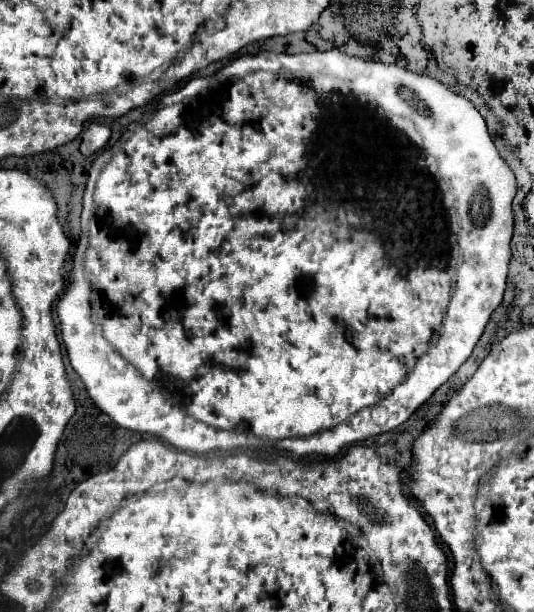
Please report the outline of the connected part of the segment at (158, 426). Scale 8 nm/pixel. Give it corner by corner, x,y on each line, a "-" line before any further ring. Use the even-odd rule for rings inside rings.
350,27
350,41
348,41
348,43
346,43
346,41
344,41
344,33
342,33
342,41
340,41
340,43
342,43
342,47
332,47
332,49
314,49
314,47
312,47
312,45
310,45
310,43
308,43
308,41
304,41
304,35
305,35
305,33
298,33
298,34
291,34
291,35
287,35
287,36
283,36
283,37
273,37
273,38
270,38
270,39
267,39
267,40
264,40
264,41
261,41
261,42
259,42
259,43
257,43
257,44
256,44
256,45
252,45
252,46
251,46
251,54
246,54
246,55
244,55
244,56
240,56
240,57
238,57
238,58
236,58
236,59
234,59
234,60
233,60
233,61
231,61
231,62
230,62
230,63
229,63
229,64
227,64
227,65
226,65
226,66
225,66
225,67
223,67
223,68
222,68
222,69
220,69
220,70
219,70
219,71
218,71
218,72
216,72
216,74
215,74
215,75
214,75
214,78
215,78
215,76
216,76
216,80
217,80
217,82
218,82
218,83
210,83
210,85
208,85
208,87
206,87
206,89
202,89
202,91
200,91
200,93
198,93
198,95
196,95
196,97
192,97
192,99
184,99
184,101
180,101
180,103
176,103
176,104
175,104
175,105
172,105
172,106
163,106
163,103
162,103
162,98
161,98
161,99
160,99
160,100
159,100
159,102
158,102
158,105
157,105
157,107
156,107
156,109
155,109
155,110
153,110
153,111
151,111
151,112
147,112
147,113
145,113
145,114
144,114
144,115
143,115
143,117
142,117
142,119
141,119
141,120
140,120
140,121
138,121
138,122
134,122
134,123
132,123
132,124
130,124
130,125
129,125
129,126
128,126
128,127
127,127
127,129
126,129
126,131
125,131
125,133
123,133
123,135
122,135
122,136
121,136
121,138
120,138
120,139
119,139
119,140
118,140
118,142
117,142
117,143
116,143
116,144
114,144
114,145
113,145
113,146
112,146
112,147
110,147
110,148
109,148
109,149
108,149
108,148
106,148
106,149
105,149
105,150
104,150
104,151
102,151
102,152
101,152
101,153
100,153
100,155
99,155
99,154
98,154
98,156
97,156
97,158
96,158
96,159
95,159
95,160
94,160
94,161
93,161
93,162
92,162
92,165
91,165
91,167
90,167
90,170
89,170
89,176
88,176
88,180
87,180
87,183
86,183
86,188
85,188
85,192
84,192
84,196
83,196
83,210
82,210
82,213
81,213
81,226
82,226
82,225
84,225
84,226
94,226
94,225
93,225
93,223
92,223
92,222
91,222
91,223
89,223
89,220
90,220
90,219
92,219
92,218
95,218
95,219
96,219
96,229
98,229
98,233
92,233
92,235
90,235
90,247
88,247
88,251
86,251
86,257
84,257
84,269
86,269
86,273
84,273
84,269
82,269
82,255
84,255
84,253
82,253
82,251
78,251
78,253
76,253
76,257
74,257
74,269
72,269
72,273
70,273
70,285
68,285
68,289
66,289
66,291
64,291
64,295
62,295
62,297
60,297
60,301
58,301
58,317
60,317
60,331
62,331
62,339
64,339
64,343
66,343
66,351
68,351
68,359
69,359
69,360
70,360
70,363
71,363
71,366
72,366
72,367
74,367
74,371
76,371
76,373
78,373
78,375
80,375
80,379
82,379
82,381
84,381
84,385
86,385
86,389
88,389
88,395
90,395
90,397
92,397
92,401
94,401
94,403
96,403
96,405
98,405
98,407
100,407
100,409
102,409
102,411
104,411
104,413
108,413
108,415
110,415
110,417
112,417
112,419
114,419
114,421
116,421
116,423
118,423
118,425
120,425
120,427
124,427
124,429
130,429
130,431
138,431
138,433
148,433
148,435
154,435
154,437
158,437
158,439
162,439
162,441
166,441
166,443
170,443
170,445
172,445
172,447
176,447
176,449
182,449
182,451
194,451
194,453
210,453
210,451
214,451
214,449
222,449
222,451
230,451
230,449
244,449
244,447
262,447
262,445
266,445
266,443
272,443
272,441
271,441
271,440
269,440
269,439
280,439
280,441
276,441
276,443
272,443
272,445
276,445
276,447
280,447
280,449
284,449
284,451
290,451
290,453
292,453
292,455
296,455
296,457
304,457
304,455
318,455
318,457
334,457
334,455
338,455
338,453
340,453
340,449
342,449
342,447
348,447
348,445
352,445
352,443
358,443
358,441
364,441
364,439
368,439
368,437
372,437
372,435
378,435
378,433
384,433
384,431
390,431
390,429
394,429
394,427
398,427
398,425
402,425
402,423
404,423
404,421
406,421
406,419
408,419
408,417
410,417
410,415
412,415
412,413
414,413
414,411
416,411
416,409
418,409
418,407
420,407
420,405
422,405
422,403
424,403
424,401
428,401
428,399
430,399
430,397
432,397
432,393
434,393
434,391
436,391
436,389
438,389
438,387
440,387
440,385
442,385
442,383
446,383
446,381
448,381
448,379
450,379
450,377
452,377
452,375
454,375
454,373
456,373
456,371
458,371
458,367
460,367
460,365
462,365
462,363
464,363
464,361
466,361
466,359
468,359
468,357
470,357
470,353
472,353
472,349
474,349
474,345
476,345
476,343
478,343
478,339
480,339
480,335
482,335
482,333
484,333
484,327
486,327
486,323
488,323
488,319
490,319
490,315
492,315
492,311
494,311
494,309
496,309
496,307
498,307
498,305
500,305
500,301
502,301
502,295
504,295
504,289
506,289
506,275
508,275
508,261
510,261
510,239
512,239
512,229
514,229
514,215
512,215
512,199
514,199
514,195
516,195
516,179
514,179
514,173
512,173
512,171
510,171
510,167
508,167
508,165
506,165
506,163
504,163
504,159
502,159
502,157
500,157
500,155
498,155
498,151
496,151
496,147
494,147
494,143
492,143
492,139
490,139
490,135
488,135
488,129
486,129
486,123
484,123
484,119
482,119
482,115
480,115
480,113
478,113
478,111
476,111
476,107
474,107
474,105
472,105
472,103
470,103
470,101
466,101
466,99
464,99
464,97
460,97
460,95
456,95
456,93
452,93
452,91
450,91
450,89
448,89
448,87
444,87
444,85
442,85
442,83
440,83
440,81
436,81
436,79
432,79
432,77
428,77
428,75
416,75
416,73
410,73
410,71
406,71
406,69
402,69
402,67
398,67
398,65
392,65
392,89
386,89
386,91
382,91
382,93
386,93
386,97
390,97
390,95
392,95
392,103
390,103
390,101
386,101
386,107
392,107
392,109
396,109
396,105
400,105
400,111
404,111
404,115
408,115
408,111
410,111
410,113
412,113
412,121
410,121
410,119
406,119
406,117
400,117
400,115
394,115
394,113
392,113
392,111
388,111
388,109
384,109
384,107
380,107
380,105
378,105
378,103
376,103
376,83
374,83
374,85
364,85
364,83
370,83
370,79
372,79
372,81
376,81
376,61
374,61
374,59
372,59
372,55
370,55
370,51
362,51
362,49
360,49
360,45
358,45
358,43
356,43
356,41
352,41
352,27
-
438,195
440,195
440,201
442,201
442,195
443,195
443,203
442,203
442,215
440,215
440,209
434,209
434,207
436,207
436,205
434,205
434,203
432,203
432,201
436,201
436,197
438,197
-
84,275
88,275
88,279
90,279
90,283
92,283
92,287
94,287
94,297
96,297
96,301
94,301
94,305
96,305
96,309
98,309
98,315
100,315
100,319
102,319
102,325
100,325
100,319
98,319
98,315
94,315
94,305
92,305
92,303
90,303
90,283
86,283
86,277
84,277

